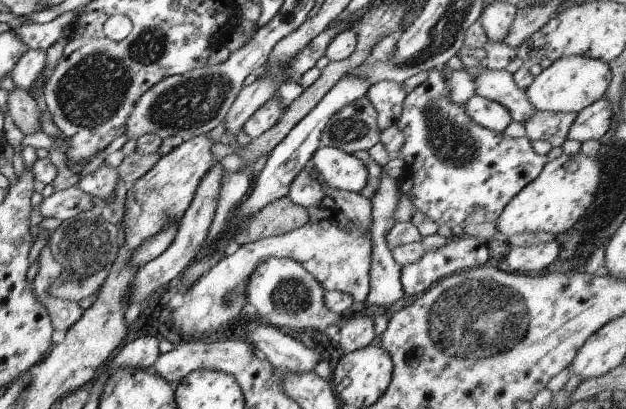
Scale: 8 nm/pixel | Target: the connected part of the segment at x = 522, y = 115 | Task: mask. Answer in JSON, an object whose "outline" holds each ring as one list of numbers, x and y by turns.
{"outline":[[486,68,485,71,475,75,473,85,475,85,475,94,503,106,510,113,511,121,517,121,522,124,537,113,537,109,527,101,525,91,517,87,511,78,511,74,506,72,505,69,490,70]]}

